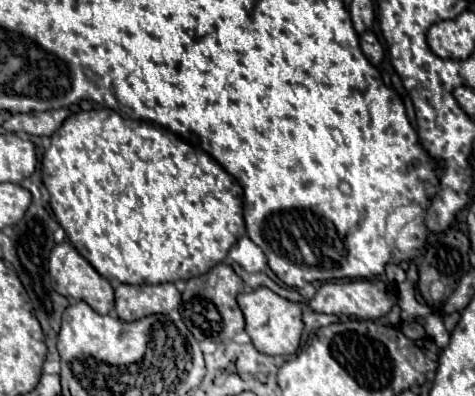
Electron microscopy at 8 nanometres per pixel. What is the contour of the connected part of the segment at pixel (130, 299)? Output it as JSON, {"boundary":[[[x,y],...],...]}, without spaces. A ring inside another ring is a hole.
{"boundary":[[[119,284],[115,288],[115,310],[125,322],[145,318],[147,314],[169,314],[181,302],[181,294],[175,284],[155,284],[155,286],[131,286]]]}

